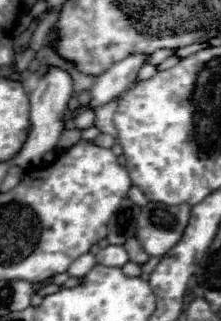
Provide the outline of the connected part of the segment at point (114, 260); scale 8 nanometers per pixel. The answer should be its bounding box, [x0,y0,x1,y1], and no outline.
[96,246,128,268]

